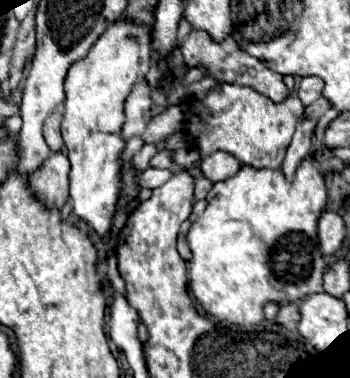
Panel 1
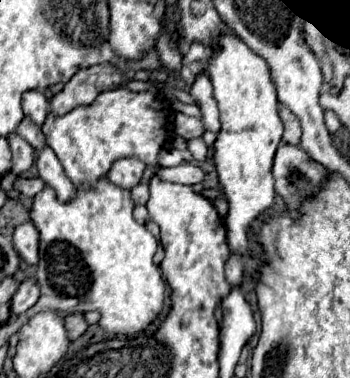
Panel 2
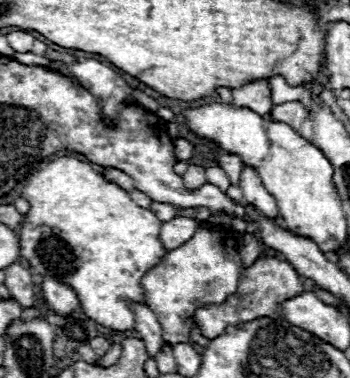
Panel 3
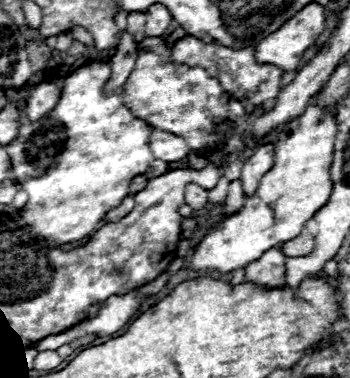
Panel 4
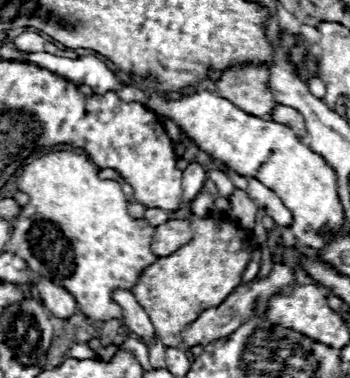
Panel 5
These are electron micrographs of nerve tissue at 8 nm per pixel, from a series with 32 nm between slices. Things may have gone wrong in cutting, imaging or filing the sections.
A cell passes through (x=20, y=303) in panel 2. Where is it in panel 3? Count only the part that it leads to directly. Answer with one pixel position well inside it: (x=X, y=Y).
(x=19, y=280)

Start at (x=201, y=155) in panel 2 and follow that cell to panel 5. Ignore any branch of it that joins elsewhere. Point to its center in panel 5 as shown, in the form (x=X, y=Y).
(x=224, y=185)

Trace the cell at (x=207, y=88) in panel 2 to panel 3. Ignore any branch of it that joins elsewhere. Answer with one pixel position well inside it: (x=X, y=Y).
(x=256, y=196)

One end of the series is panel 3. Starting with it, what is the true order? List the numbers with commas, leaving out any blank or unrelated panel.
3, 4, 1, 5, 2

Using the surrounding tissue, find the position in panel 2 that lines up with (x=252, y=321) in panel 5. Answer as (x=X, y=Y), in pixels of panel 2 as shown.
(x=105, y=57)

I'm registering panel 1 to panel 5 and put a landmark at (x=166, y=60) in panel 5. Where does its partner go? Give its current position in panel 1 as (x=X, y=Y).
(x=69, y=269)

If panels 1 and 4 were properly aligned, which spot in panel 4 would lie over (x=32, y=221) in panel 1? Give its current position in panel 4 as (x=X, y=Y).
(x=253, y=311)

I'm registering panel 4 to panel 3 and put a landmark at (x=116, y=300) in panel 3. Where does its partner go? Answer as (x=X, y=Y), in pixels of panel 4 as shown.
(x=98, y=89)

